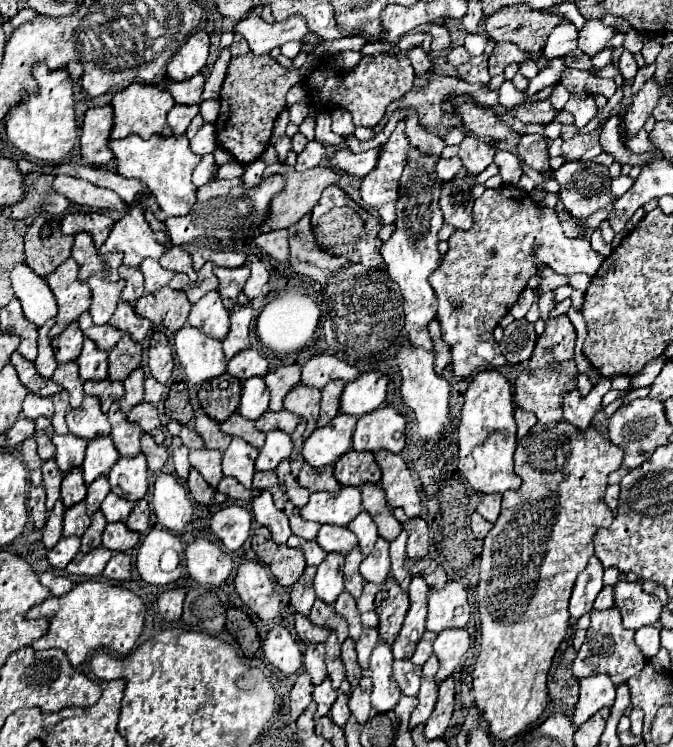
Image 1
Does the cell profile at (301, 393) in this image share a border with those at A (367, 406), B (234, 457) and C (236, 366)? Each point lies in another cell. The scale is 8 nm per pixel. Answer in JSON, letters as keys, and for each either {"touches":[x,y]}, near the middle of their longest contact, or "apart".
{"A":"apart","B":"apart","C":"apart"}

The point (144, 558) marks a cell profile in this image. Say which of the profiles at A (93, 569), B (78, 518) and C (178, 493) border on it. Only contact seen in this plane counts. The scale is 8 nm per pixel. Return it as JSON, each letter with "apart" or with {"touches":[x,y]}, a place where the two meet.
{"A":"apart","B":"apart","C":{"touches":[168,530]}}

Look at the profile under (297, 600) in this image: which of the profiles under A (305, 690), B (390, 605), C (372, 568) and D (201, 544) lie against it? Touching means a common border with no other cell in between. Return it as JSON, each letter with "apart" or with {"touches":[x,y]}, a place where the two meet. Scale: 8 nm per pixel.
{"A":"apart","B":"apart","C":"apart","D":"apart"}

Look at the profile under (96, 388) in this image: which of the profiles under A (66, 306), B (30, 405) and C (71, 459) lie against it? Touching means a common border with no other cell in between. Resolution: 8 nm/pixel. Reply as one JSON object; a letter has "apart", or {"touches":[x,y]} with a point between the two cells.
{"A":"apart","B":"apart","C":"apart"}

